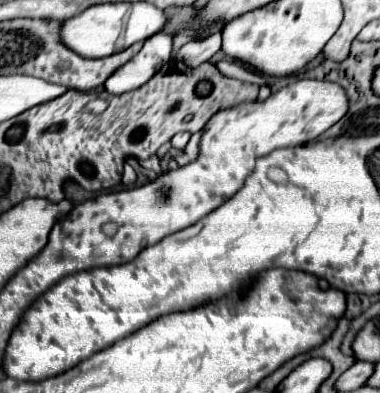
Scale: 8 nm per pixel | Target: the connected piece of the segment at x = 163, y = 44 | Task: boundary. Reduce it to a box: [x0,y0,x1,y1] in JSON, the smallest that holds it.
[105,32,173,94]

